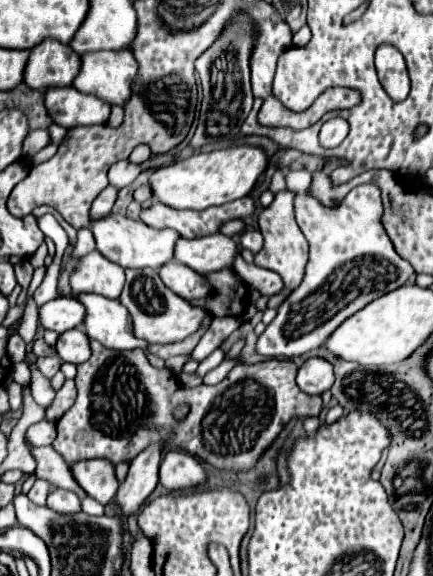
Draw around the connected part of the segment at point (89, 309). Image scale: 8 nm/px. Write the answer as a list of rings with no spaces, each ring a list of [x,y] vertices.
[[[82,294],[78,300],[86,306],[86,334],[92,340],[112,350],[146,348],[148,342],[134,336],[130,314],[120,300],[110,300],[98,294]]]

